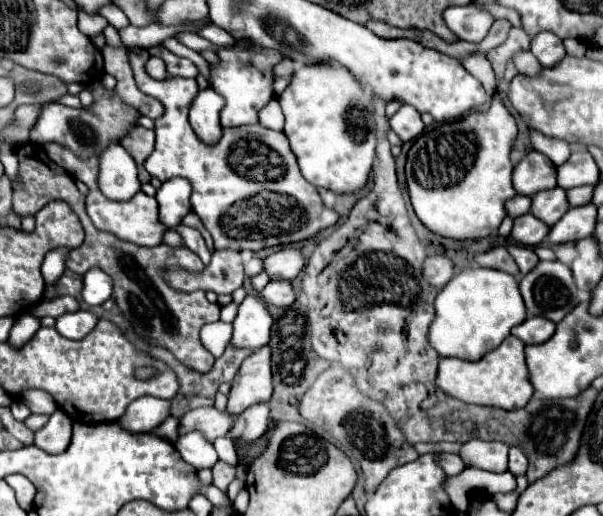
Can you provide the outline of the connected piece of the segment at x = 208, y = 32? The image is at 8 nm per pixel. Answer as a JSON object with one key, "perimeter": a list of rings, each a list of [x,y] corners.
{"perimeter":[[[214,23],[204,25],[204,27],[198,31],[198,35],[202,35],[204,39],[208,39],[210,43],[214,43],[214,45],[218,45],[218,47],[236,43],[234,37],[230,37],[230,33],[226,33],[222,27],[218,27],[218,25],[214,25]]]}

